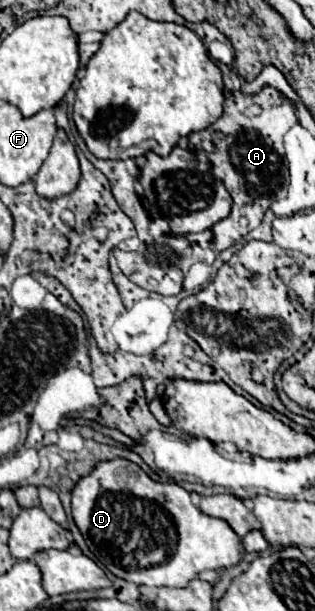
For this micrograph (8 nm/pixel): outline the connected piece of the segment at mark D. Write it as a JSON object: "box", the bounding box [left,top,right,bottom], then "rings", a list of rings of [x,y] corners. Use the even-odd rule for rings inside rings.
{"box":[71,459,243,587],"rings":[[[111,459],[111,461],[101,461],[99,465],[95,465],[95,469],[91,469],[91,473],[87,477],[81,477],[77,481],[77,485],[73,487],[71,491],[71,513],[73,513],[73,519],[75,519],[75,525],[79,527],[87,547],[91,549],[91,553],[119,579],[125,579],[125,581],[131,581],[135,585],[153,585],[153,587],[185,587],[191,579],[195,579],[197,573],[205,571],[205,569],[227,569],[227,567],[233,567],[239,563],[241,559],[241,553],[243,553],[243,545],[241,545],[241,539],[239,535],[229,527],[229,523],[225,523],[223,519],[217,519],[217,517],[209,517],[205,513],[201,513],[193,503],[191,503],[191,497],[189,493],[179,487],[177,483],[161,483],[161,481],[153,481],[137,463],[133,461],[127,461],[127,459]]]}

